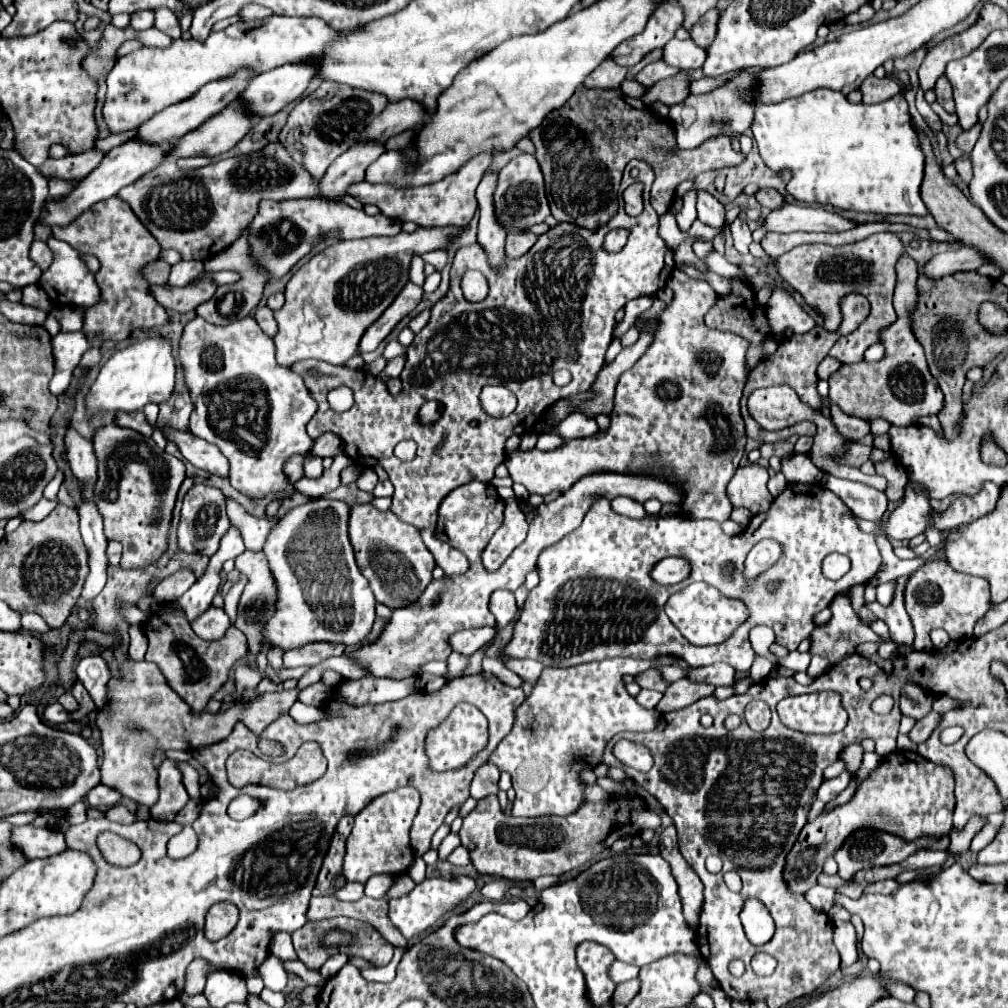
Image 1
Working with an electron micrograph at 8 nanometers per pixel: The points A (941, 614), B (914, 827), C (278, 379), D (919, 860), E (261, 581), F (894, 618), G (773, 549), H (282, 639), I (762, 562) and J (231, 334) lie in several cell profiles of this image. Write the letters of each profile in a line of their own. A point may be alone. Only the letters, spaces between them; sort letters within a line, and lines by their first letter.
A
B
C J
D
E
F
G I
H

